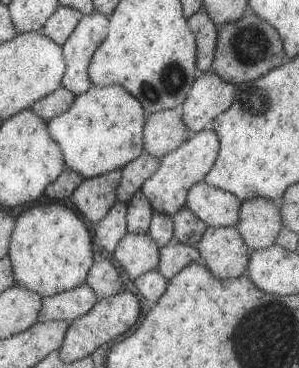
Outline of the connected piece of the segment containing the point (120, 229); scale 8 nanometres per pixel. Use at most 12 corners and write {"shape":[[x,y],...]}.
{"shape":[[116,201],[94,227],[102,249],[113,253],[127,234],[127,205]]}

